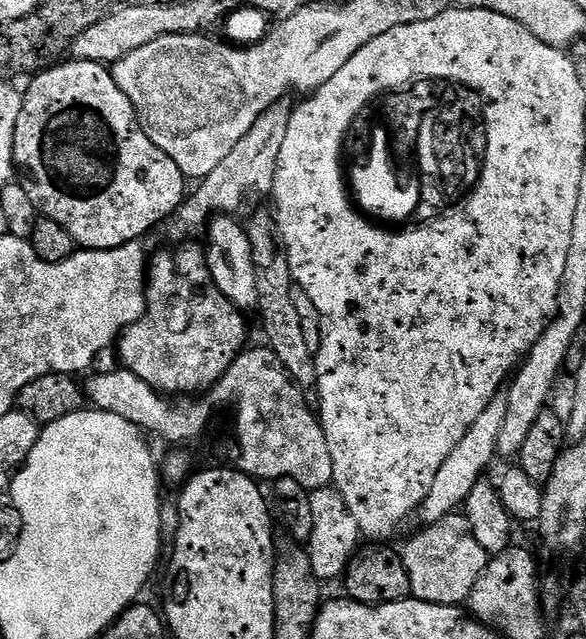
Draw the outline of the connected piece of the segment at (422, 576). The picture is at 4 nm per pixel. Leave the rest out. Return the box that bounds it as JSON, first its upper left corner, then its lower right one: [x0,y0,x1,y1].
[401,512,488,606]

